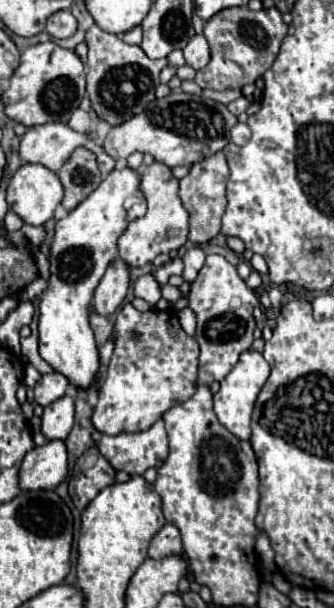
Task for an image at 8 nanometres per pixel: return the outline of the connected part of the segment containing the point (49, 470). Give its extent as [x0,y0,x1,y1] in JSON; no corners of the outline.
[18,441,68,491]

